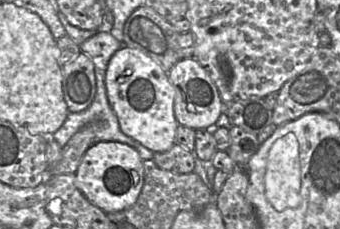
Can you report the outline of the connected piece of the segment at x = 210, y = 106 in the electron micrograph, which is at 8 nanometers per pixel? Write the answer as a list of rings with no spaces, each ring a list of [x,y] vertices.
[[[185,58],[169,70],[168,78],[175,89],[174,115],[178,124],[194,130],[216,126],[225,104],[207,70],[196,59]]]

